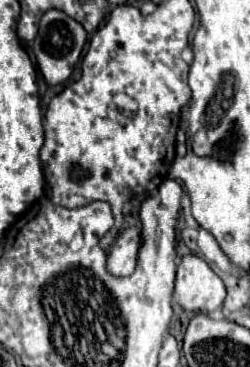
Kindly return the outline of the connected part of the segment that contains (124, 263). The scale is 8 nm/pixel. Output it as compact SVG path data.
M127 228L127 230L123 230L117 236L117 240L113 242L111 250L109 250L107 270L113 276L129 276L135 270L139 244L141 244L139 228Z

